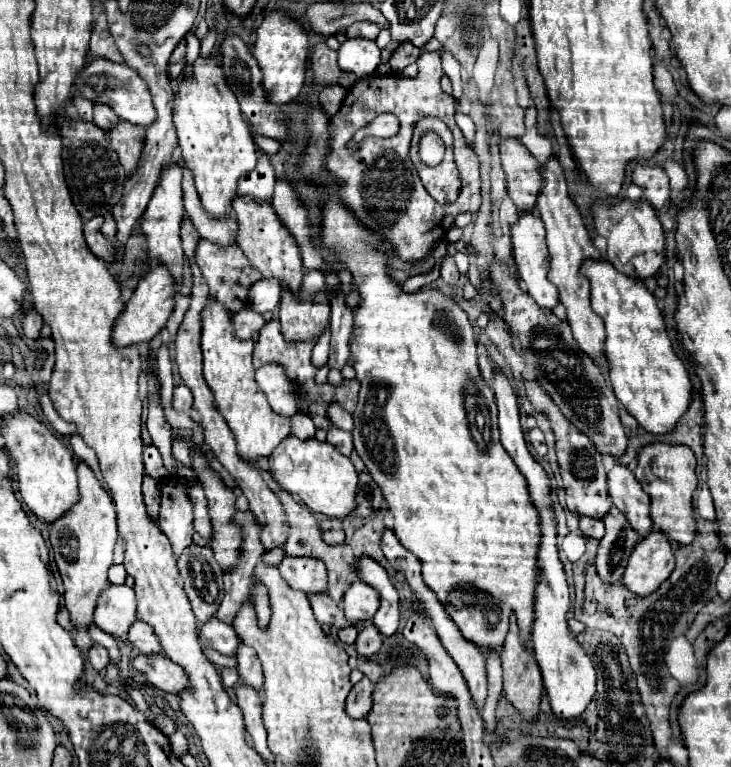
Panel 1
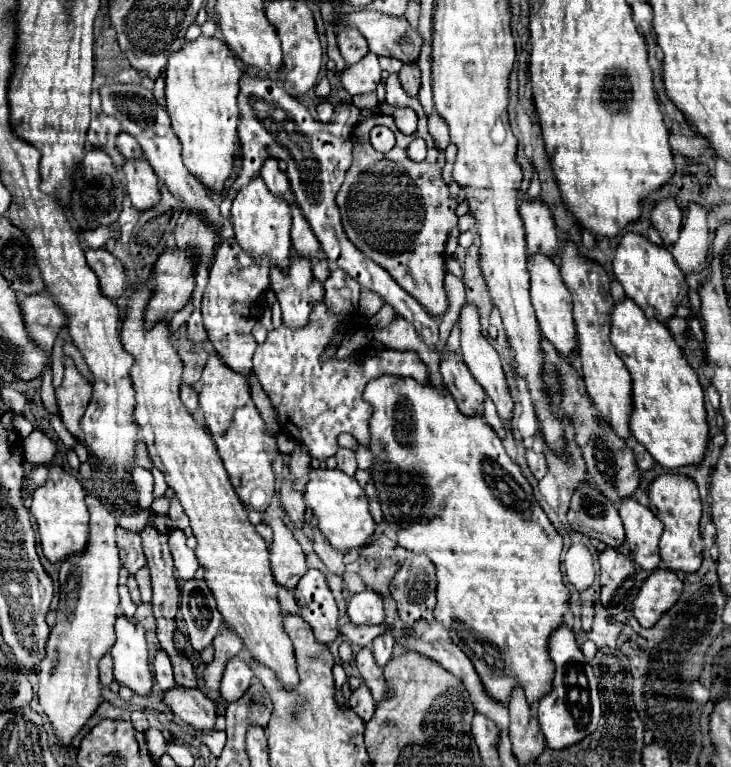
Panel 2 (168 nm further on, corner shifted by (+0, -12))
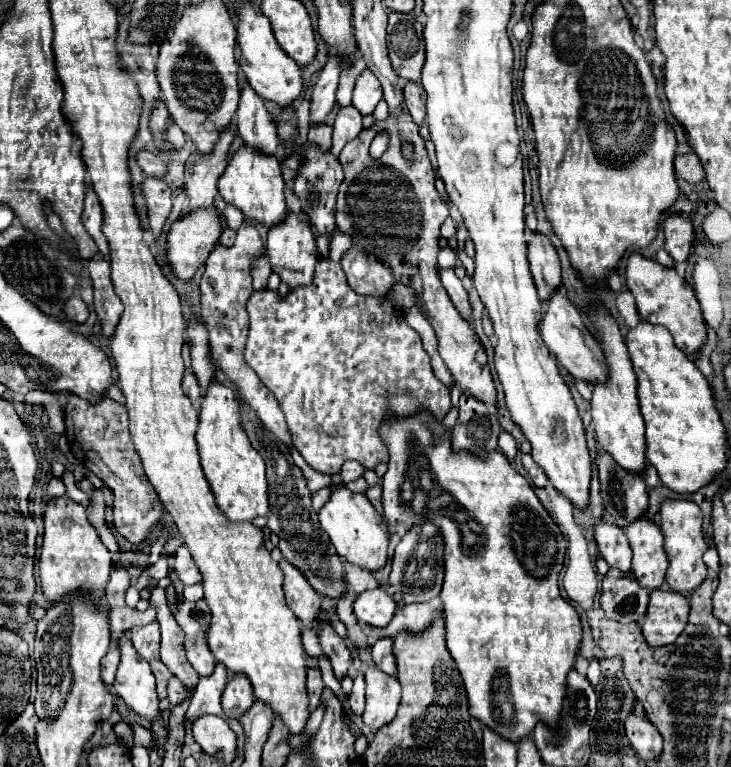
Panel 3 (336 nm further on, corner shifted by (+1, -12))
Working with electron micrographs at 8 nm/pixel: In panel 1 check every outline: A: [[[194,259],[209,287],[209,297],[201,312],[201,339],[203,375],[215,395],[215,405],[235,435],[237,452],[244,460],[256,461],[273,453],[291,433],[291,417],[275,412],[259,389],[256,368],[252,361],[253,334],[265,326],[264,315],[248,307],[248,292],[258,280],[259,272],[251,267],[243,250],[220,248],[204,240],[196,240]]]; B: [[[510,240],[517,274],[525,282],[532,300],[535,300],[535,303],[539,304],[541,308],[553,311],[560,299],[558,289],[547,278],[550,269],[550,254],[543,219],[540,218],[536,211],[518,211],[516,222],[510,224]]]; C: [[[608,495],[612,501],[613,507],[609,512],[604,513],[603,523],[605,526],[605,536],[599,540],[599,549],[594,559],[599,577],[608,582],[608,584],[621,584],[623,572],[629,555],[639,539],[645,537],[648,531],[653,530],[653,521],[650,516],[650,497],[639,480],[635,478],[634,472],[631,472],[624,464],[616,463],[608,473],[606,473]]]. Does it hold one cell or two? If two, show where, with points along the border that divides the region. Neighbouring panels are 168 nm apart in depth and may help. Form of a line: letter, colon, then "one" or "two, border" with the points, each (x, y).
A: two, border (209, 295), (215, 297), (229, 311), (237, 311), (242, 307), (247, 307)
B: one
C: two, border (613, 507), (615, 506), (626, 517), (627, 522), (641, 537)

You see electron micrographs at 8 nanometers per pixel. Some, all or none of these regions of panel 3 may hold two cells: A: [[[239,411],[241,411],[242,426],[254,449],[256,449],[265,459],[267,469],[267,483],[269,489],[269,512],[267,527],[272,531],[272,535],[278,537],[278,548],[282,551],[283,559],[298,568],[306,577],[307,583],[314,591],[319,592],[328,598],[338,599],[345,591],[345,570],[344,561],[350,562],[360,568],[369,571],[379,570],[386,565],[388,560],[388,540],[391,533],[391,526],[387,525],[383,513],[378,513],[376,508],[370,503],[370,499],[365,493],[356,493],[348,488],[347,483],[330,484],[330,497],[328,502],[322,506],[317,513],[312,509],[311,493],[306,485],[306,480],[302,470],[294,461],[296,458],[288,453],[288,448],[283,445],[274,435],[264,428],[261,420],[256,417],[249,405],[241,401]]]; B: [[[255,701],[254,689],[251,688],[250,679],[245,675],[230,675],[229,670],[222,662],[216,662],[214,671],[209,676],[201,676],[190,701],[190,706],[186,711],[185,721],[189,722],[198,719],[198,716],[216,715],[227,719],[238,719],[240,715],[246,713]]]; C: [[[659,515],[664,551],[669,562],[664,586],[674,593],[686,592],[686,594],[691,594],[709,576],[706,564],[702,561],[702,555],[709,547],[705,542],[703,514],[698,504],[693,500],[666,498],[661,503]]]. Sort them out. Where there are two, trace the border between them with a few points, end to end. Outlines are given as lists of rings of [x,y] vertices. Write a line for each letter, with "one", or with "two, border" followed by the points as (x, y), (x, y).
A: two, border (317, 513), (319, 526), (327, 535), (334, 550), (344, 560)
B: two, border (230, 675), (226, 679), (220, 699), (225, 716)
C: one

